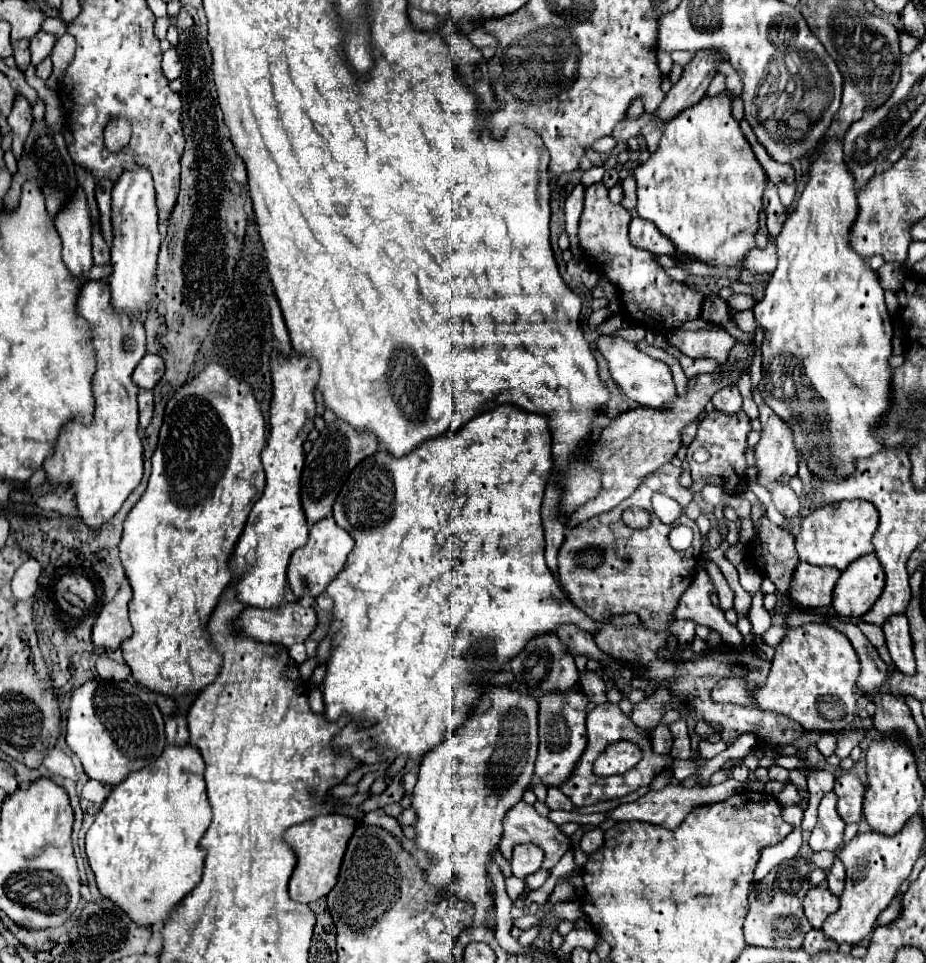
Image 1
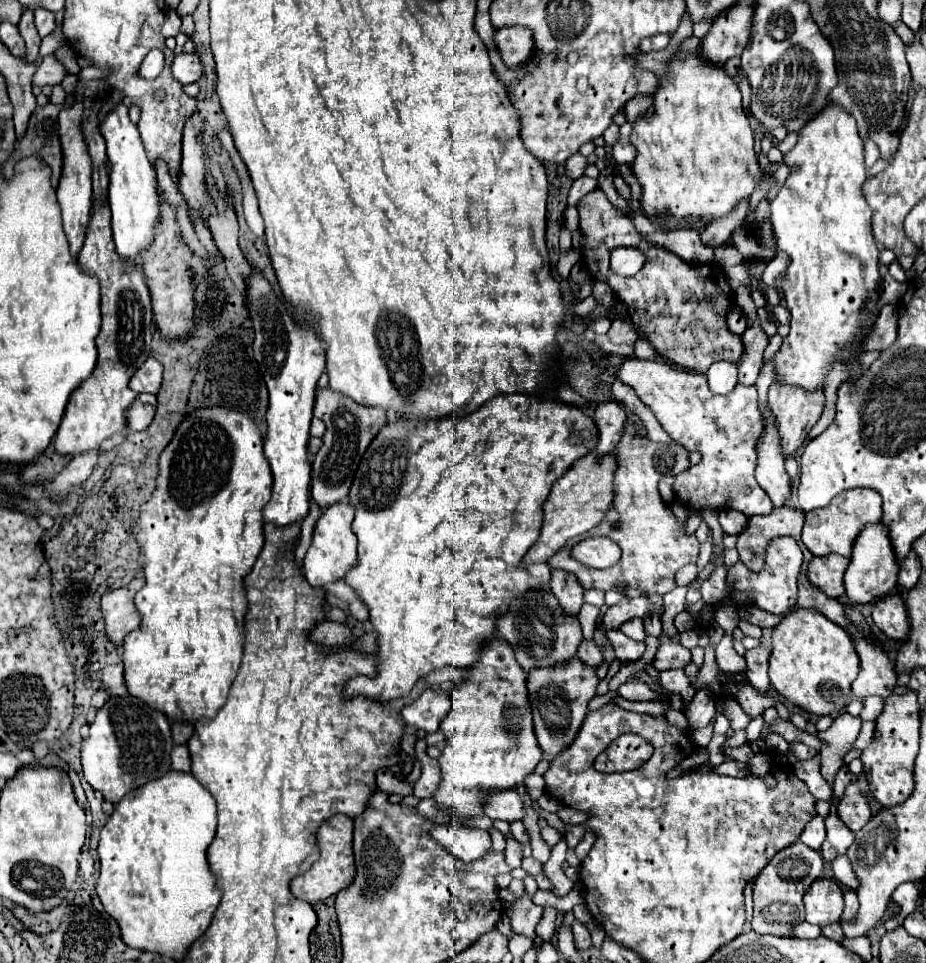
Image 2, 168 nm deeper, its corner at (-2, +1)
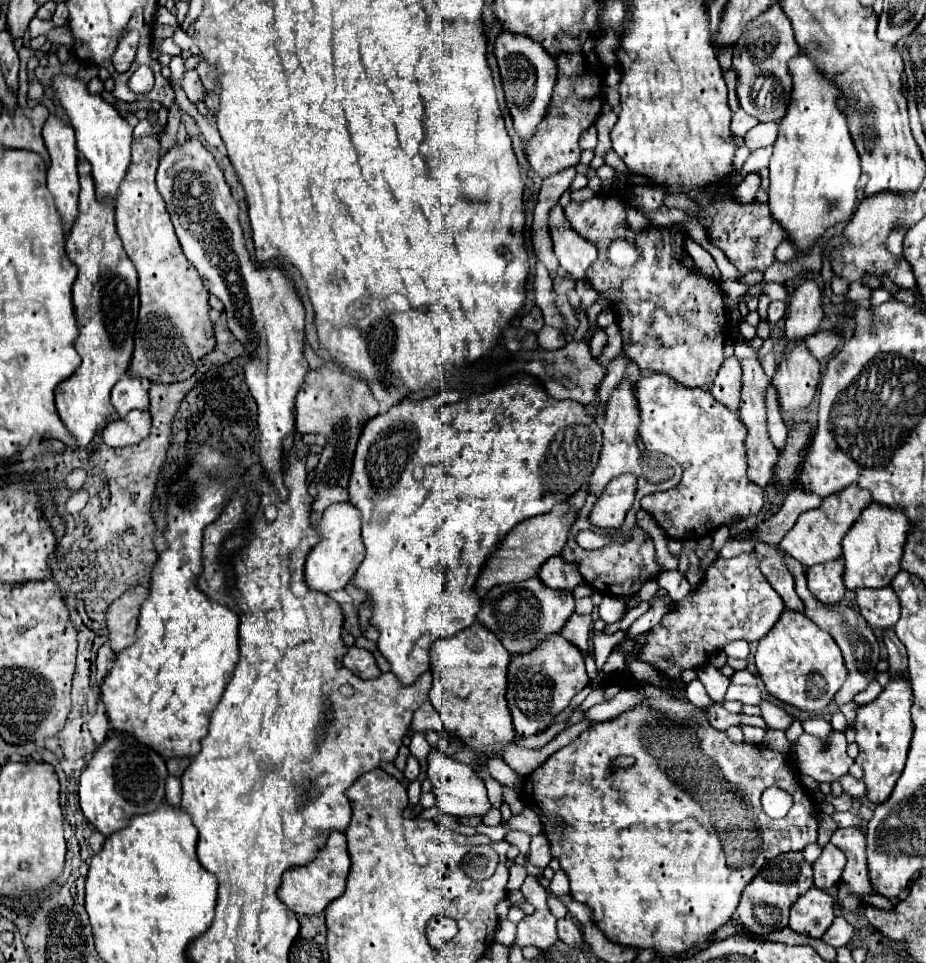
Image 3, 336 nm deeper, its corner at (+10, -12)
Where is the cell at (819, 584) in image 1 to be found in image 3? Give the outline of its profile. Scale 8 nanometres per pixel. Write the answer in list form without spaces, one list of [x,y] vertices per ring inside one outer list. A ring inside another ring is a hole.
[[[834,559],[830,563],[814,565],[806,569],[808,589],[822,603],[840,603],[846,595],[846,585],[842,581],[844,559]]]

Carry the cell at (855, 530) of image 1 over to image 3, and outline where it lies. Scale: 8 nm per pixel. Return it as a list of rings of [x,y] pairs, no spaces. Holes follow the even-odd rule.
[[[846,487],[846,491],[838,491],[838,495],[830,495],[822,499],[822,505],[816,509],[808,509],[802,513],[792,527],[792,531],[780,541],[780,549],[798,559],[804,567],[812,567],[816,563],[826,563],[838,559],[842,555],[842,539],[852,523],[858,519],[860,511],[870,505],[870,491],[862,491],[860,487]]]

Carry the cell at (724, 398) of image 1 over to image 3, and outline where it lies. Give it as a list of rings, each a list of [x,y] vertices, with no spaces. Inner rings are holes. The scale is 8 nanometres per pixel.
[[[736,357],[726,359],[726,363],[722,363],[710,393],[714,395],[714,399],[722,405],[726,405],[730,411],[738,413],[740,411],[740,377],[742,377],[742,369]]]

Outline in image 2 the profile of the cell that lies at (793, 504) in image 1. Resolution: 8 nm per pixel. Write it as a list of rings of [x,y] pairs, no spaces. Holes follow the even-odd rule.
[[[770,410],[766,412],[768,426],[762,432],[762,438],[758,440],[758,466],[756,466],[756,480],[764,488],[764,492],[770,496],[772,504],[776,508],[784,506],[792,492],[792,482],[784,470],[784,458],[778,446],[778,430],[774,424],[774,418]]]

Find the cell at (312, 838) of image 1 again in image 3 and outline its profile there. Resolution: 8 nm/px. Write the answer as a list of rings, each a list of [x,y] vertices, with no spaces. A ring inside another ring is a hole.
[[[334,831],[328,837],[328,843],[322,847],[322,851],[318,851],[318,855],[310,863],[302,867],[292,867],[290,871],[284,873],[282,887],[278,889],[278,897],[294,913],[302,913],[302,915],[322,913],[330,901],[334,901],[344,893],[348,871],[350,871],[350,857],[346,849],[346,835]]]

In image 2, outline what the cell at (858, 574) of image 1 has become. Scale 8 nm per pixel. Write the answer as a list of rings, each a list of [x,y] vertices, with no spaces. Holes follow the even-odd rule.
[[[882,524],[866,526],[854,542],[852,558],[850,558],[848,570],[844,574],[844,588],[846,588],[848,602],[852,606],[864,606],[864,604],[870,604],[872,600],[886,596],[898,584],[898,570],[900,570],[900,566],[894,558],[890,542],[886,540],[884,526]]]

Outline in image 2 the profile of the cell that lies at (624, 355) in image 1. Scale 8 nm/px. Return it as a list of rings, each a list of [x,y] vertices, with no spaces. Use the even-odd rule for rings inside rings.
[[[628,358],[622,362],[616,378],[638,394],[672,440],[702,454],[698,466],[690,466],[674,480],[674,494],[680,496],[688,508],[734,508],[746,516],[766,516],[774,510],[768,494],[754,478],[754,466],[758,460],[756,442],[764,430],[762,414],[756,406],[756,386],[736,384],[730,394],[718,396],[710,392],[704,374],[678,370],[660,360],[640,358]]]

